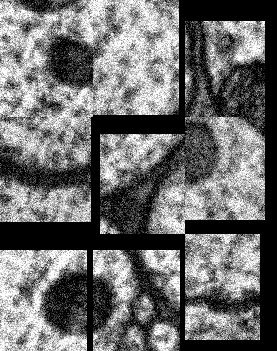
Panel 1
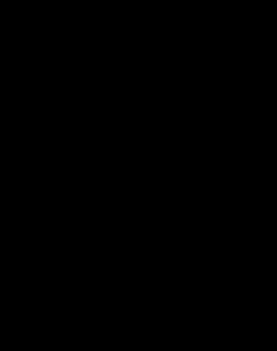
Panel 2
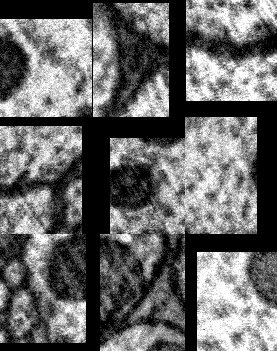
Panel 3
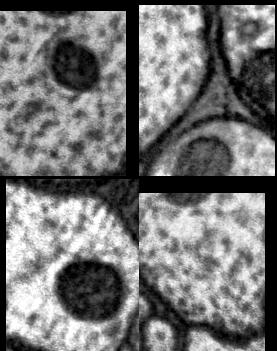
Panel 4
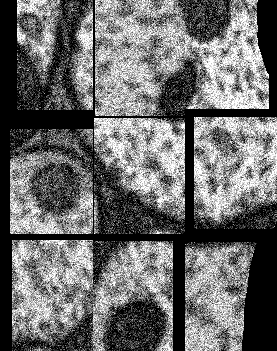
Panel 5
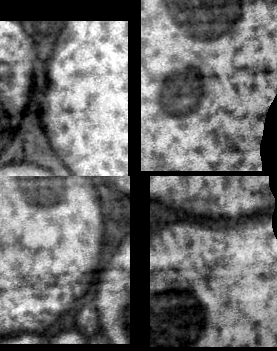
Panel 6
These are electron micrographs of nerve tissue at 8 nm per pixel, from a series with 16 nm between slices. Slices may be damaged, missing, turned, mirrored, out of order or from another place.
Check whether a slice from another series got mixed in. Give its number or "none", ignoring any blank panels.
none

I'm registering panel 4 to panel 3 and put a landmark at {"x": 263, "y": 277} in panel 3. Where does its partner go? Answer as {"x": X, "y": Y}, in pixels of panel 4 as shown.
{"x": 215, "y": 166}

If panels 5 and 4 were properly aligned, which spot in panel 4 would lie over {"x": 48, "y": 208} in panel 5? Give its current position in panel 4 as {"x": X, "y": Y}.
{"x": 191, "y": 200}

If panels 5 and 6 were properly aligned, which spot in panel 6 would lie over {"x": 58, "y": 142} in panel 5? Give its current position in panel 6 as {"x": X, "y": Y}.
{"x": 37, "y": 159}

